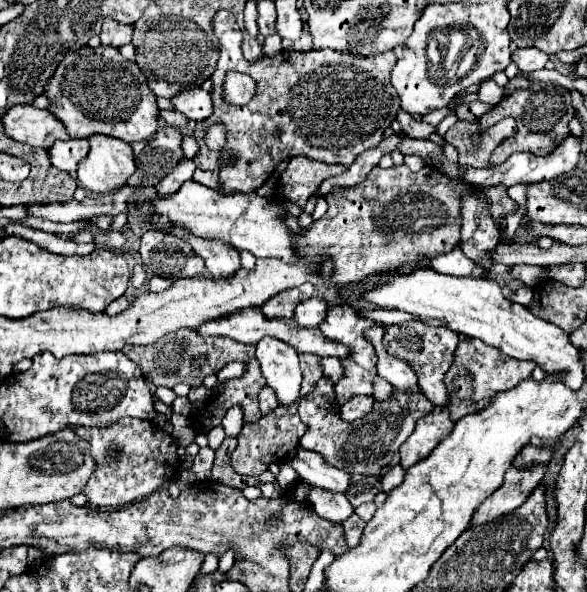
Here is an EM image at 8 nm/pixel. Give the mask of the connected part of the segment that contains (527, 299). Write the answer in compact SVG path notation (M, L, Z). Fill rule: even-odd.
M521 287L509 299L517 301L519 305L531 305L531 301L533 301L533 289L531 287Z

